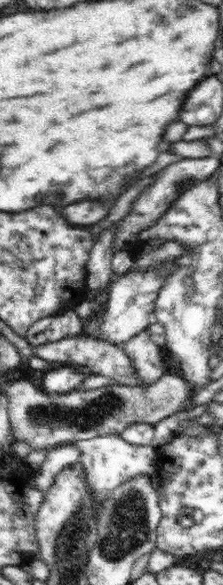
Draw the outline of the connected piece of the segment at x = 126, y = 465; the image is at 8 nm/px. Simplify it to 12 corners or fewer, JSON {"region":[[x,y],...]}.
{"region":[[104,434],[77,443],[88,489],[102,506],[138,475],[162,469],[150,446]]}

